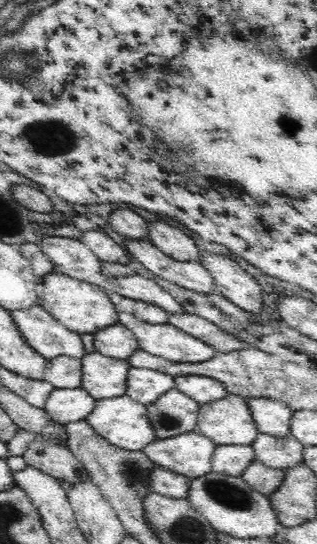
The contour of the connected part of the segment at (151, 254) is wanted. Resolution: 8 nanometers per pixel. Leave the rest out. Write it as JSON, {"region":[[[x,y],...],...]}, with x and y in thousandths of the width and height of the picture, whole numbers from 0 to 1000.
{"region":[[[467,438],[397,443],[394,450],[397,461],[410,463],[467,500],[625,540],[653,542],[681,537],[669,506],[634,482],[549,478],[505,463]]]}

